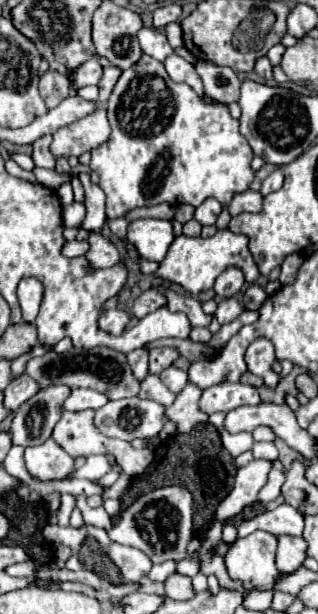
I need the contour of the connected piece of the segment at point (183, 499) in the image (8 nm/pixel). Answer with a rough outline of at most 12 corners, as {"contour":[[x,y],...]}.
{"contour":[[164,486],[140,496],[108,536],[154,564],[200,560],[206,576],[244,592],[224,560],[192,540],[192,496]]}

